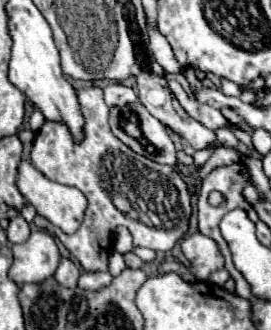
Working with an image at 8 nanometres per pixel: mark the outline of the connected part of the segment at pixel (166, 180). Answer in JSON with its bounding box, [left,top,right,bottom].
[32,85,190,271]

